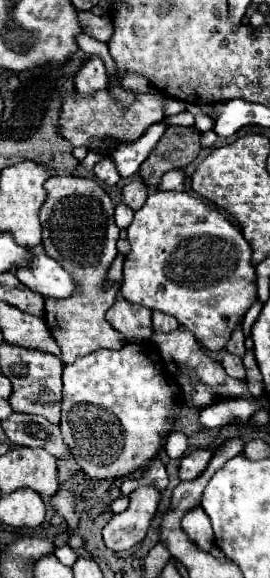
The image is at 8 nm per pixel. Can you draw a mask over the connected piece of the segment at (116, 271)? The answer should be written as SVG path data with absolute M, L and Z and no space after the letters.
M117 254L115 262L111 264L111 270L109 270L109 284L123 280L124 260L125 256L123 254Z

